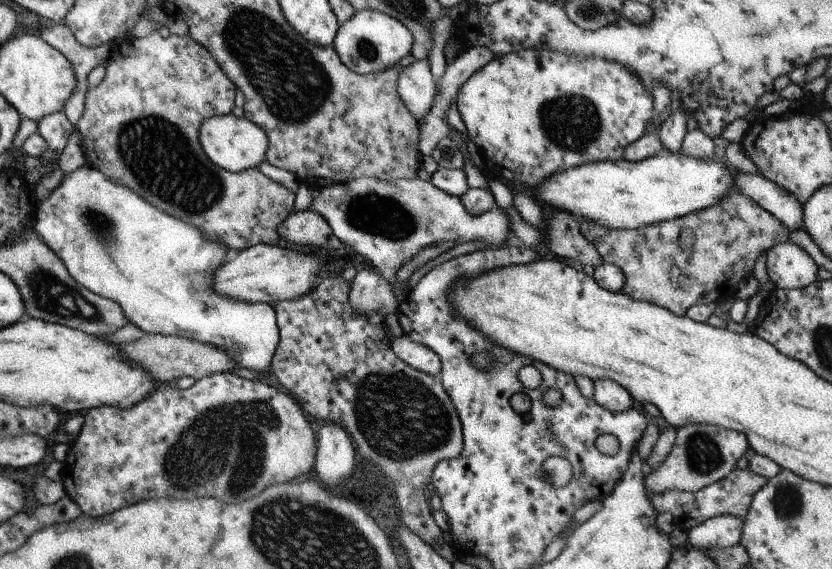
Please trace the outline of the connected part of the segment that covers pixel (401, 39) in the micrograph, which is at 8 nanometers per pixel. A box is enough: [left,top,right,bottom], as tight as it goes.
[332,9,413,75]

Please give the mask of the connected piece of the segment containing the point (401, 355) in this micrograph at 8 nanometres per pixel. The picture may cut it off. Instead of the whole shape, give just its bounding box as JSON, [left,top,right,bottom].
[390,334,439,376]

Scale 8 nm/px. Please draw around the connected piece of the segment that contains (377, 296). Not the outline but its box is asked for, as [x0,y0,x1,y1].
[348,268,397,317]

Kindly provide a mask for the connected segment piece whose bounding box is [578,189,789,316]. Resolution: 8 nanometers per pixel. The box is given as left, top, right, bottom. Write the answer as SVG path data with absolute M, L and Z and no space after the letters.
M735 189L725 193L715 204L688 212L668 221L636 229L610 229L588 220L579 219L580 233L592 244L605 263L615 265L624 274L621 292L633 300L647 301L666 308L677 316L693 304L715 304L735 298L737 284L752 274L760 252L787 241L788 228L763 210L756 202Z

